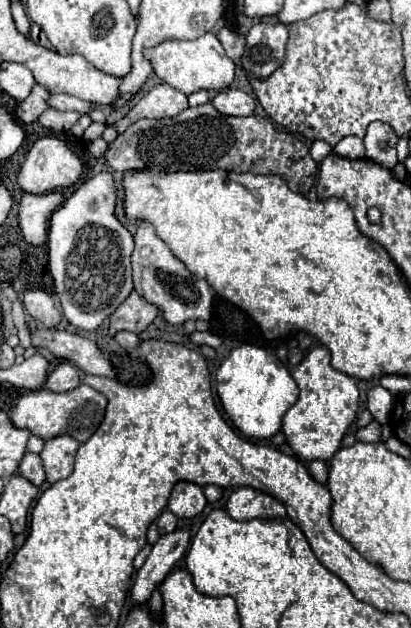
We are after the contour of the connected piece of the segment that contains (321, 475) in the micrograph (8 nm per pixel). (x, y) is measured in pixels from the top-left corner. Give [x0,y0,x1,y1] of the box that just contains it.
[309,461,327,483]

